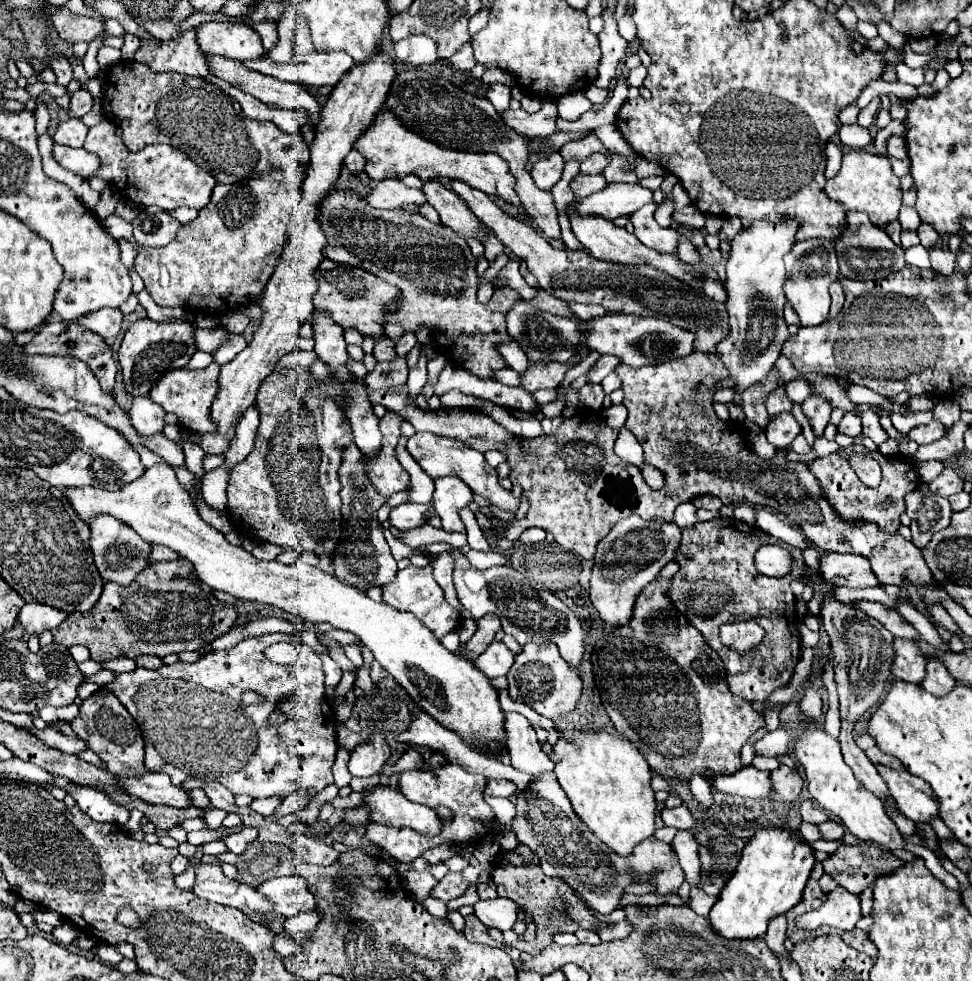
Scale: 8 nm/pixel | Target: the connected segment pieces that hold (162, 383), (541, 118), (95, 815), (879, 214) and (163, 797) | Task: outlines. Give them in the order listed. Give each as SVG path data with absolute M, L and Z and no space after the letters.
M212 362L204 370L192 370L192 368L176 368L172 372L166 372L150 390L150 398L158 402L166 412L174 412L178 416L178 424L196 432L214 432L214 424L210 422L210 406L218 392L218 372L220 366Z
M542 100L542 108L536 114L528 114L520 110L504 110L498 112L504 124L508 124L514 132L528 138L544 138L556 134L556 102Z
M70 784L62 788L68 796L74 798L74 802L96 822L112 822L118 826L124 826L130 818L130 810L114 804L106 792L98 788L84 788L78 784Z
M850 150L844 154L842 168L838 176L826 182L826 192L832 200L844 204L846 210L860 210L870 216L870 222L876 226L886 226L898 218L902 206L900 178L894 176L888 156L878 156L866 150Z
M146 772L146 776L140 776L136 780L124 780L124 778L118 778L118 780L120 780L120 786L124 786L124 790L130 796L138 796L144 802L164 804L164 806L172 806L172 808L194 806L188 792L182 790L180 786L174 786L170 782L168 774Z

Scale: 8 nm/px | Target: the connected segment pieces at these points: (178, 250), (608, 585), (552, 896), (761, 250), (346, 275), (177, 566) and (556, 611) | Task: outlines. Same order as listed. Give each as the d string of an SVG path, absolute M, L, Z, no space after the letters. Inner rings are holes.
M280 170L236 184L216 184L210 204L192 222L184 224L164 248L139 247L133 237L132 223L115 215L102 224L115 240L124 238L138 248L136 272L158 306L180 306L218 316L242 308L260 296L276 268L286 244L286 228L292 212L290 192L282 184L284 176Z
M640 516L620 520L610 534L600 540L590 578L590 602L600 618L610 626L626 626L638 594L646 584L658 578L660 570L674 560L680 546L680 528L674 522L646 522Z
M518 846L516 848L520 854L524 854L524 858L528 860L528 864L524 868L512 868L504 862L498 860L494 872L492 872L492 878L498 886L498 894L500 896L506 896L510 900L514 900L518 906L524 908L526 914L532 916L534 924L538 926L538 940L532 940L532 942L524 942L524 940L514 940L512 946L514 948L520 948L532 956L540 954L548 944L552 944L552 936L558 934L558 932L576 932L580 928L586 928L586 930L596 930L596 928L602 928L602 926L608 926L600 920L596 920L592 916L592 912L584 906L582 900L578 900L574 896L574 892L568 888L568 884L564 884L560 878L548 878L542 868L540 868L540 862L536 858L536 854L532 850L528 850L526 846Z
M782 216L778 222L756 220L748 228L742 228L730 242L730 258L726 264L726 290L728 290L728 314L730 334L716 346L716 352L730 372L750 372L750 386L760 382L782 352L782 344L788 338L788 324L784 320L784 282L788 278L784 268L784 254L796 244L796 232L800 220Z
M328 258L320 262L316 276L318 292L312 298L316 312L324 312L342 328L358 328L362 334L374 336L374 340L384 336L384 316L388 310L394 308L392 300L396 298L396 288L392 288L392 284L384 284L384 280L372 276L370 272L342 266Z
M176 558L142 570L130 586L106 582L100 600L88 614L72 612L60 628L52 630L54 642L66 648L82 644L90 650L90 660L94 662L120 656L134 660L142 654L164 658L182 650L200 650L200 644L210 644L214 638L226 634L234 626L238 614L232 604L220 602L206 594L206 590L194 586L190 574L192 564L184 558ZM174 576L180 576L180 580L174 580Z
M498 566L490 572L456 572L454 584L458 592L460 604L470 612L474 620L482 616L496 614L502 620L502 630L516 638L518 644L546 644L554 642L560 648L564 660L574 668L580 670L584 658L584 638L586 630L582 628L580 618L548 588L548 582L542 574L536 574L528 580L528 576L518 574L512 566Z

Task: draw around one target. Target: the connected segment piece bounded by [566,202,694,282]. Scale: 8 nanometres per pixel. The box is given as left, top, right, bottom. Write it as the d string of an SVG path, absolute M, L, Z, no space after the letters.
M570 202L566 206L566 216L570 218L570 228L576 236L576 240L588 250L588 254L592 254L598 260L606 260L606 262L616 262L616 264L648 264L652 268L660 268L664 272L668 272L670 276L676 276L678 280L688 280L694 282L694 274L686 274L686 264L674 256L674 254L660 254L654 252L652 248L644 246L634 234L630 234L626 228L618 228L614 226L610 220L604 220L602 216L592 216L592 214L580 214L574 204Z

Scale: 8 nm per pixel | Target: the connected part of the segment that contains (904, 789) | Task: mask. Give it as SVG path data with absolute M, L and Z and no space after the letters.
M878 766L878 772L886 780L898 810L906 818L910 818L912 822L926 822L926 824L930 824L932 818L938 818L938 800L932 794L928 782L912 776L906 770L892 770Z

